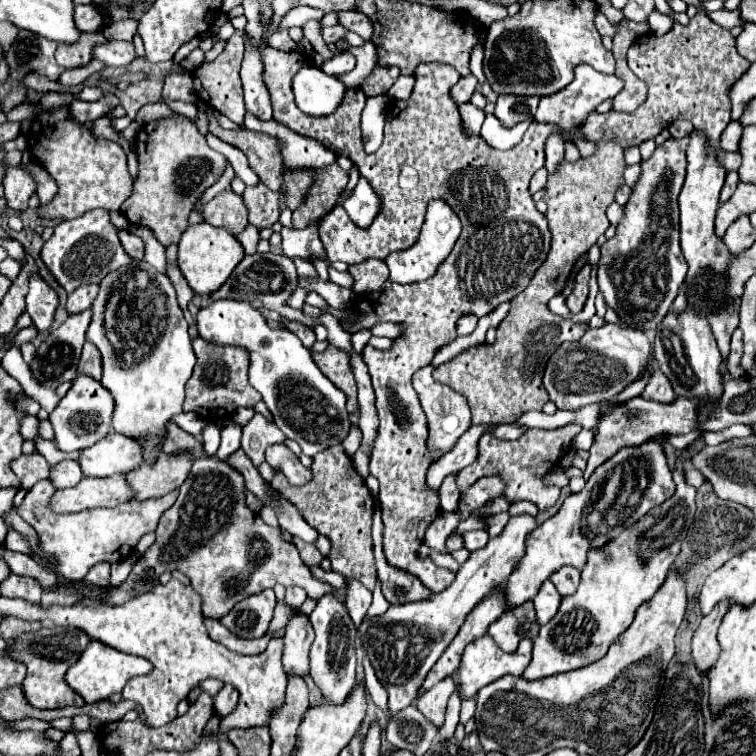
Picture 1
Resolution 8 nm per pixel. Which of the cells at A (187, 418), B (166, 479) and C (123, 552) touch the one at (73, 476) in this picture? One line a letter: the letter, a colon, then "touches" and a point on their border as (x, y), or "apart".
A: apart
B: apart
C: touches (52, 482)

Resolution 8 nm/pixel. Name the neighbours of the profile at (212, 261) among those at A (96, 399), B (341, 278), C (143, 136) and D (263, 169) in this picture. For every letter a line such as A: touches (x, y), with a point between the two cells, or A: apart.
A: apart
B: apart
C: touches (181, 234)
D: apart

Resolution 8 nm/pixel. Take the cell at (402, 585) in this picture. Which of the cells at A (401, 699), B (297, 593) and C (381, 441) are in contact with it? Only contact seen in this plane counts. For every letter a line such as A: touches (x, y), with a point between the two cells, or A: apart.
A: touches (412, 601)
B: apart
C: touches (411, 573)

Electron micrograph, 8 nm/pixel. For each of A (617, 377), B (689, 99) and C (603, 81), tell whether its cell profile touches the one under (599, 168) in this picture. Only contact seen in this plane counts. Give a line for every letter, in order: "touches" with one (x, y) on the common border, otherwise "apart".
A: touches (549, 358)
B: touches (612, 142)
C: touches (591, 155)

